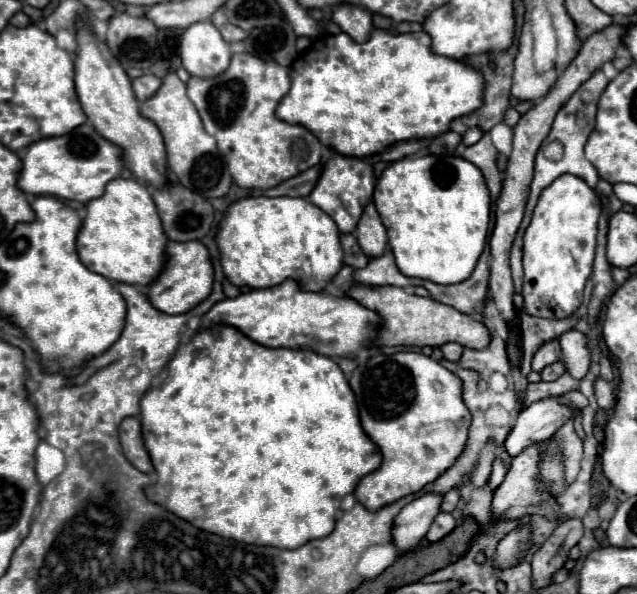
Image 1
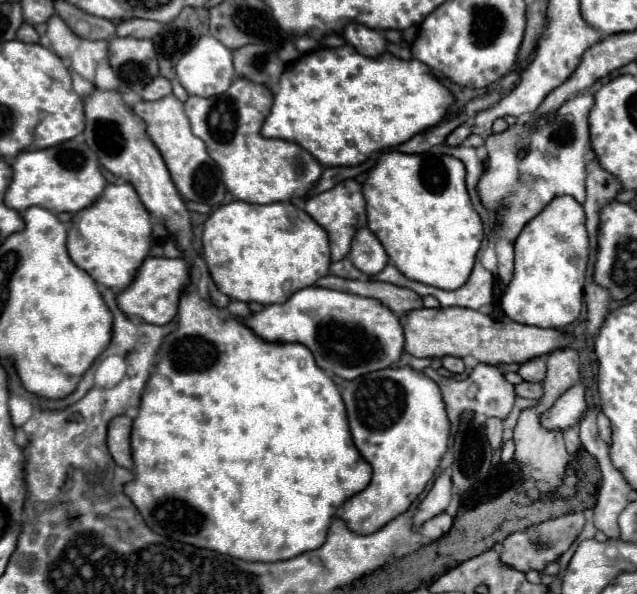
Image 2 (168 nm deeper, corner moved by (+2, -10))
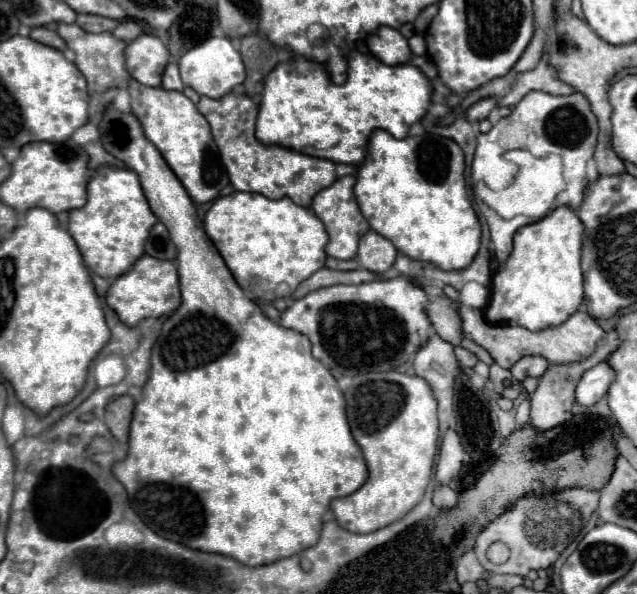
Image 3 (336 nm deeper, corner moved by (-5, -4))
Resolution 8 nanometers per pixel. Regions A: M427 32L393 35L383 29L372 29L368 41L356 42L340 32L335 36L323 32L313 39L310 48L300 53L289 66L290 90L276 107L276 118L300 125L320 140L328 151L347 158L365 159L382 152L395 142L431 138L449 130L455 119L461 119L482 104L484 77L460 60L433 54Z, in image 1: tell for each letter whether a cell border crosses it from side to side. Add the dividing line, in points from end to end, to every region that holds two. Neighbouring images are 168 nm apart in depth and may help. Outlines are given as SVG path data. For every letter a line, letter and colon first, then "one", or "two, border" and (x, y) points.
A: one

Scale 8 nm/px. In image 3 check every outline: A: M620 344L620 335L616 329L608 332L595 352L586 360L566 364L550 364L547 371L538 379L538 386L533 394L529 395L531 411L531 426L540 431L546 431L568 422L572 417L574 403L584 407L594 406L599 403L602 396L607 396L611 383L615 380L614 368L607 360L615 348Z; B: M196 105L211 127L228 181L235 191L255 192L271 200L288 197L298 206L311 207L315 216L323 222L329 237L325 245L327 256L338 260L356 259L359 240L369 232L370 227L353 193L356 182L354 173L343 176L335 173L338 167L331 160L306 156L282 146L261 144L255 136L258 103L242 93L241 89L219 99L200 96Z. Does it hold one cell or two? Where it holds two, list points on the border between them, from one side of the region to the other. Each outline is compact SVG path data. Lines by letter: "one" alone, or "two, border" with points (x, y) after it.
A: two, border (606, 360), (599, 361), (591, 366), (580, 377), (574, 389), (574, 399), (576, 402)
B: two, border (339, 174), (329, 185), (323, 187), (312, 198), (310, 206)

